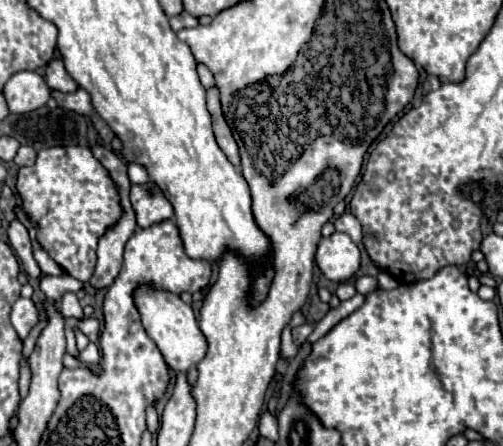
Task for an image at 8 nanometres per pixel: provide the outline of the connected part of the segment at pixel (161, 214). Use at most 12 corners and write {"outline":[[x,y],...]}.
{"outline":[[153,181],[131,185],[139,227],[173,219]]}

